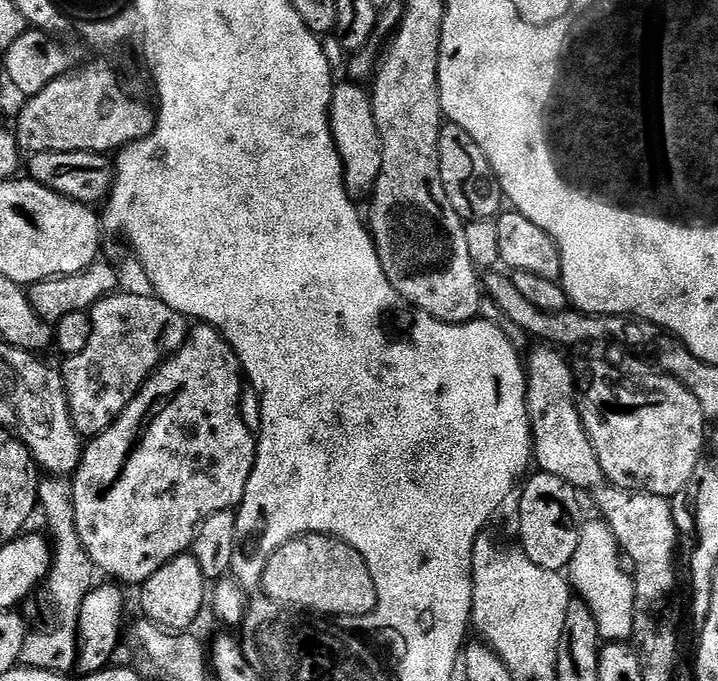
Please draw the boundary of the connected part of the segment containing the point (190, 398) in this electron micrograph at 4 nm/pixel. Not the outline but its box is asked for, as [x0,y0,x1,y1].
[71,323,257,586]

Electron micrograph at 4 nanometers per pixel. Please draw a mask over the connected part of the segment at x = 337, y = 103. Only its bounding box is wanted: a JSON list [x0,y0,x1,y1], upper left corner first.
[331,80,382,202]

